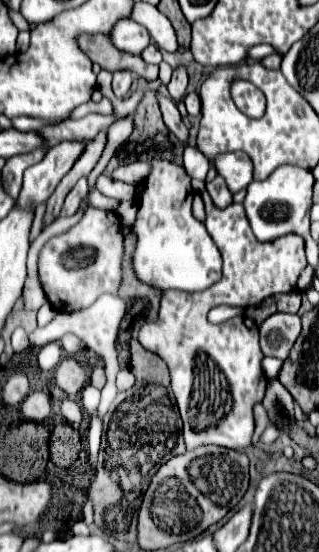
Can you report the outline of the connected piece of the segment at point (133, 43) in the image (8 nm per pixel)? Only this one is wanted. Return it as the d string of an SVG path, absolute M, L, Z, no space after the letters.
M122 18L112 28L112 40L114 40L114 46L124 52L142 54L142 50L150 44L150 34L144 26L136 24L134 20Z

